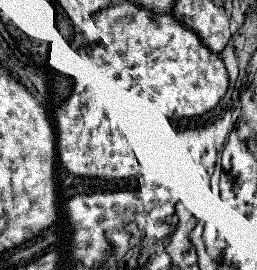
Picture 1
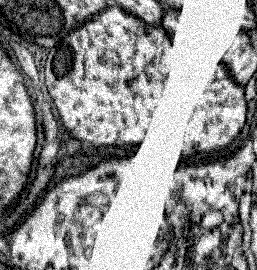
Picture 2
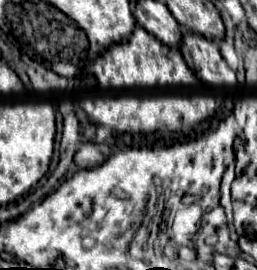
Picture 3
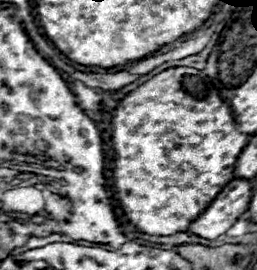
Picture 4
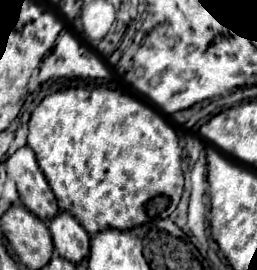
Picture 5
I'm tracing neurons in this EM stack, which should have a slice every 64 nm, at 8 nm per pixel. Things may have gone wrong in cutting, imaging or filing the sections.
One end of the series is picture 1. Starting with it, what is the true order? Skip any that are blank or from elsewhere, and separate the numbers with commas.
1, 2, 3, 4, 5

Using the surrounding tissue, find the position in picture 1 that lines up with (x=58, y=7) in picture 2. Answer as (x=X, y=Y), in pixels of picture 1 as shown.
(x=69, y=21)

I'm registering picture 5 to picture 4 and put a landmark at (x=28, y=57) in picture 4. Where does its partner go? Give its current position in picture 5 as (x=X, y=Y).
(x=232, y=80)

